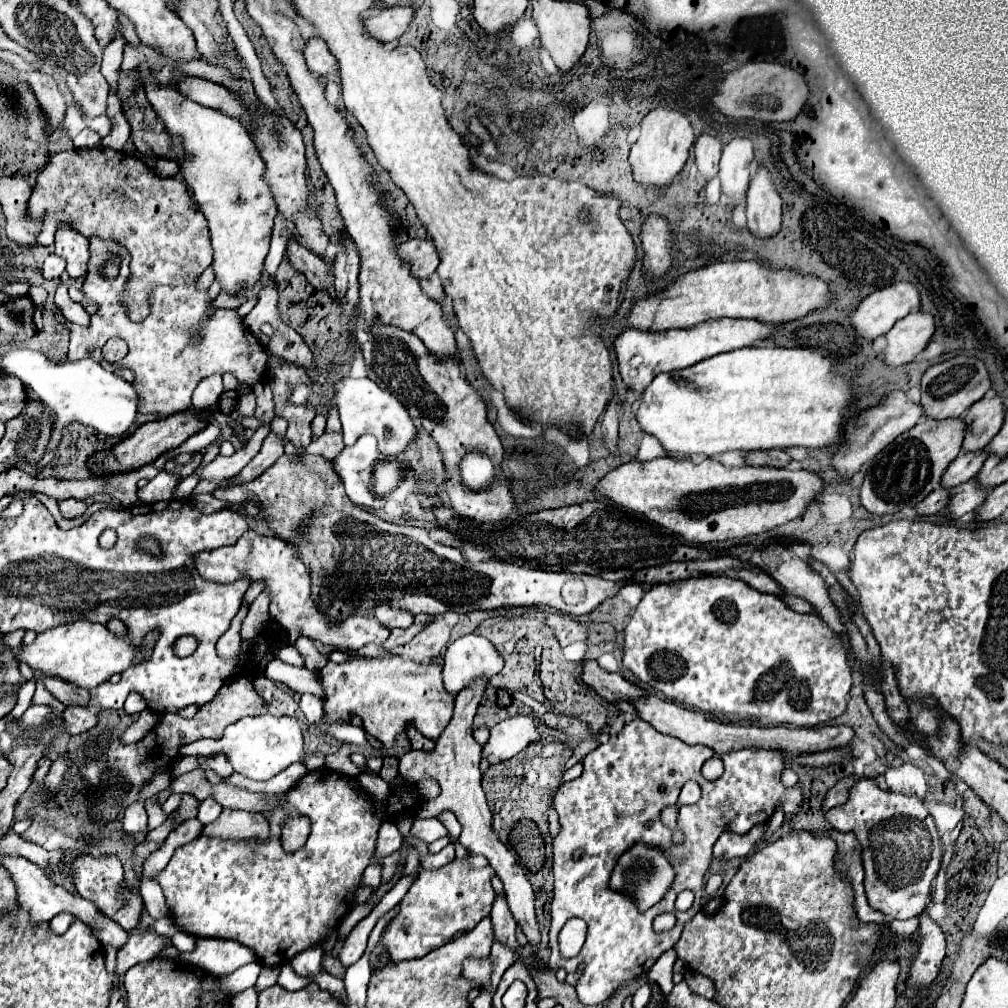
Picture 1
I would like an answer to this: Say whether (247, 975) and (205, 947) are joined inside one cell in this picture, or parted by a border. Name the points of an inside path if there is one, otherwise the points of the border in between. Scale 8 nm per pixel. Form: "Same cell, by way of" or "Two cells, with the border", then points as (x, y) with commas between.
Two cells, with the border (216, 977), (232, 974), (232, 972), (246, 964), (259, 961)

